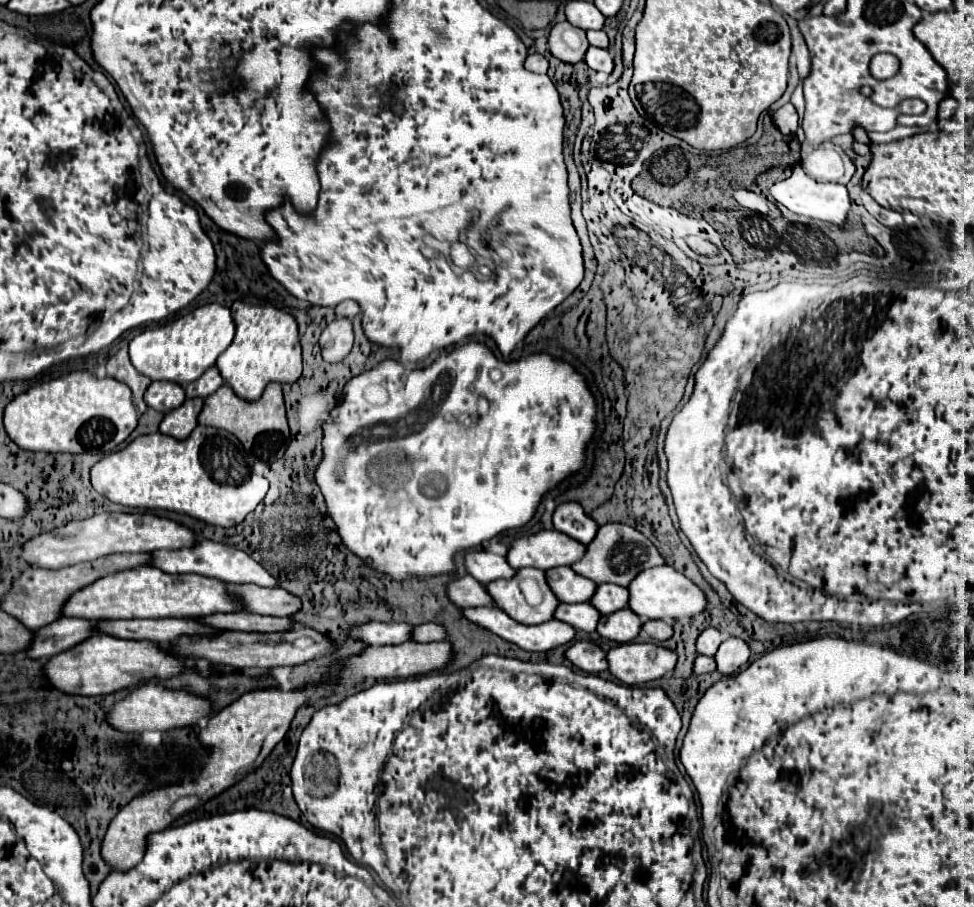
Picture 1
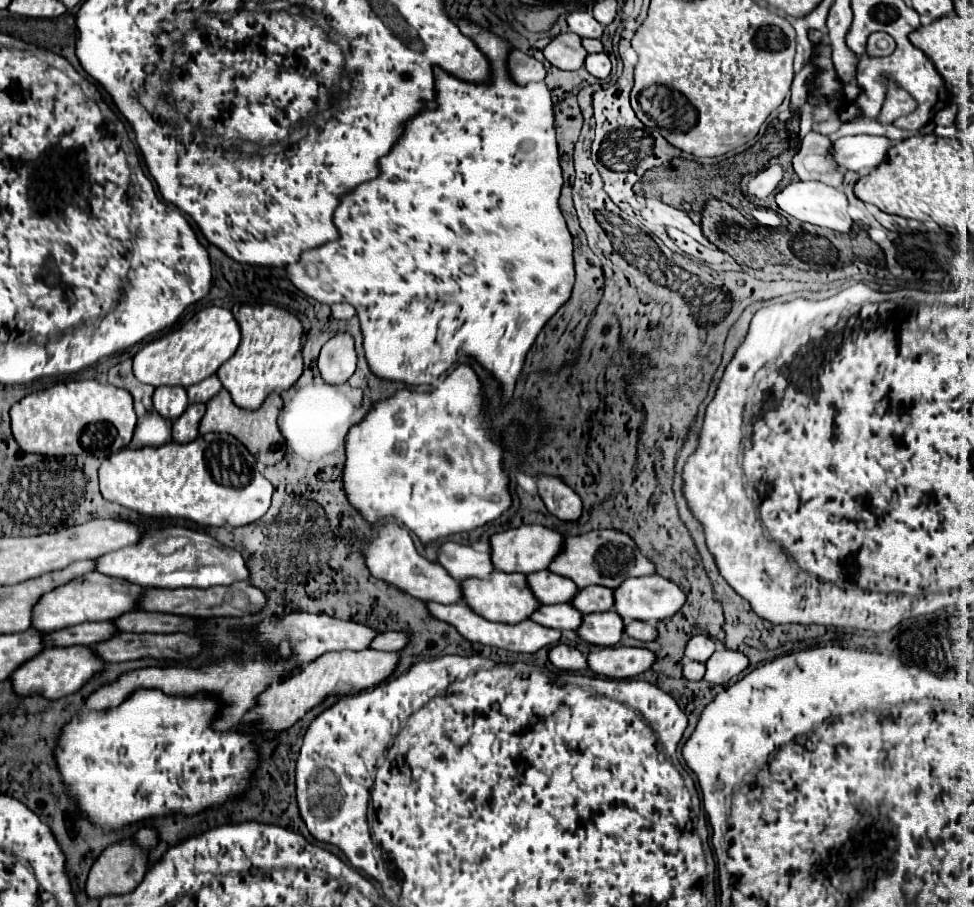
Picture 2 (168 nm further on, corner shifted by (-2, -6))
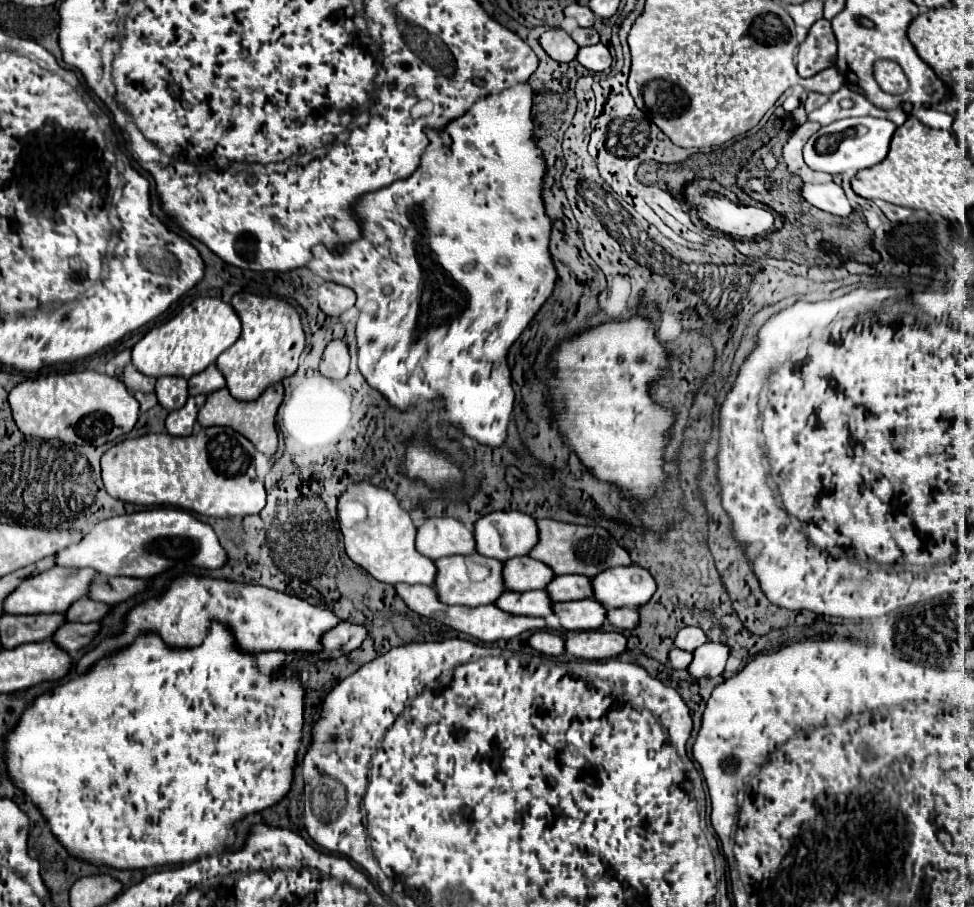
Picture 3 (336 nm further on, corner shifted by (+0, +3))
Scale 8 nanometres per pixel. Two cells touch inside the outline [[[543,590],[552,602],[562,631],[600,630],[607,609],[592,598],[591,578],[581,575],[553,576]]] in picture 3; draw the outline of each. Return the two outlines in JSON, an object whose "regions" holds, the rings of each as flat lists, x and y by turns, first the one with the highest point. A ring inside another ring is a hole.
{"regions":[[[581,575,553,576,543,590,552,603,568,602,593,596,591,578]],[[592,597,552,603,552,613,558,616,562,631,600,630,607,609]]]}

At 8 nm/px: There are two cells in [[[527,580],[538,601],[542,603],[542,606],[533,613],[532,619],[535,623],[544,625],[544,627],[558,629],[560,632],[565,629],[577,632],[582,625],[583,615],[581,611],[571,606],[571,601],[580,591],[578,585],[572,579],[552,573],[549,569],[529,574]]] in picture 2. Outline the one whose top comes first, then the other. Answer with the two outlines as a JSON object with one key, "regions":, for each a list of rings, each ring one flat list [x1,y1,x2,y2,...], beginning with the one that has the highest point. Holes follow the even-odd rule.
{"regions":[[[549,569,527,576,529,587,542,605,553,606,571,603,580,588,572,579,552,573]],[[571,603,557,604,553,606,542,605,533,613,535,623,544,627,577,632,582,625,583,615]]]}

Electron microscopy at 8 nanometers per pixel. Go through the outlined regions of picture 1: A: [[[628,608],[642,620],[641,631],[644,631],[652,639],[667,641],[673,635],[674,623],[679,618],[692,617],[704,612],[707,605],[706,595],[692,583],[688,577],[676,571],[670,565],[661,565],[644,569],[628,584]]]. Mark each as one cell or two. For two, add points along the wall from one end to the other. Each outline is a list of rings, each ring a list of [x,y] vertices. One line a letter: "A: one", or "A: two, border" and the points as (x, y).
A: two, border (672, 621), (648, 619), (642, 622)

